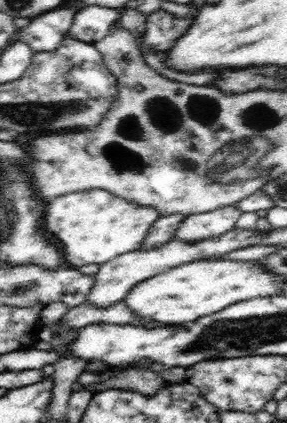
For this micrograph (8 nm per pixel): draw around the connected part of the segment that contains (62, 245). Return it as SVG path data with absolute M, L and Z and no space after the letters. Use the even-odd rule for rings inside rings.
M106 190L73 192L45 204L43 233L61 249L67 266L76 270L89 264L101 266L139 250L151 224L159 217L154 208L136 206Z

